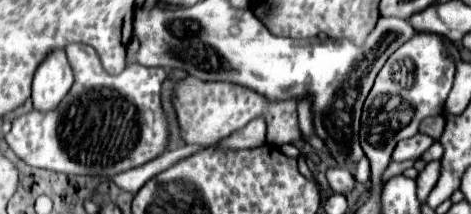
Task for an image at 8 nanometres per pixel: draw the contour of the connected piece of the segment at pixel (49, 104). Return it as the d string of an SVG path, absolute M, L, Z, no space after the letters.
M52 51L44 63L38 67L32 83L32 105L40 113L56 109L58 101L66 97L72 87L72 67L66 59L66 53Z

